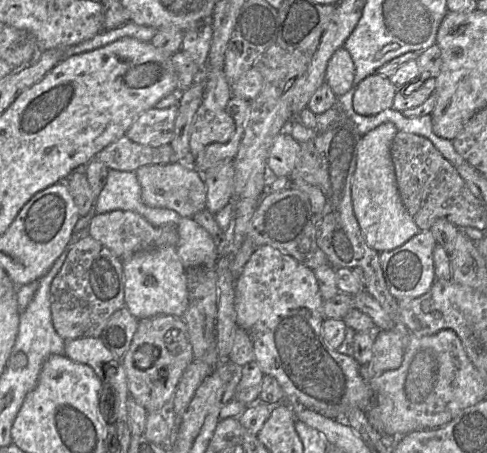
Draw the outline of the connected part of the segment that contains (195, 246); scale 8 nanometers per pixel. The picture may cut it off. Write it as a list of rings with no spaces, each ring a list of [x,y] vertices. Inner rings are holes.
[[[183,217],[177,225],[179,258],[187,270],[193,267],[214,268],[218,249],[211,235],[192,218]]]

